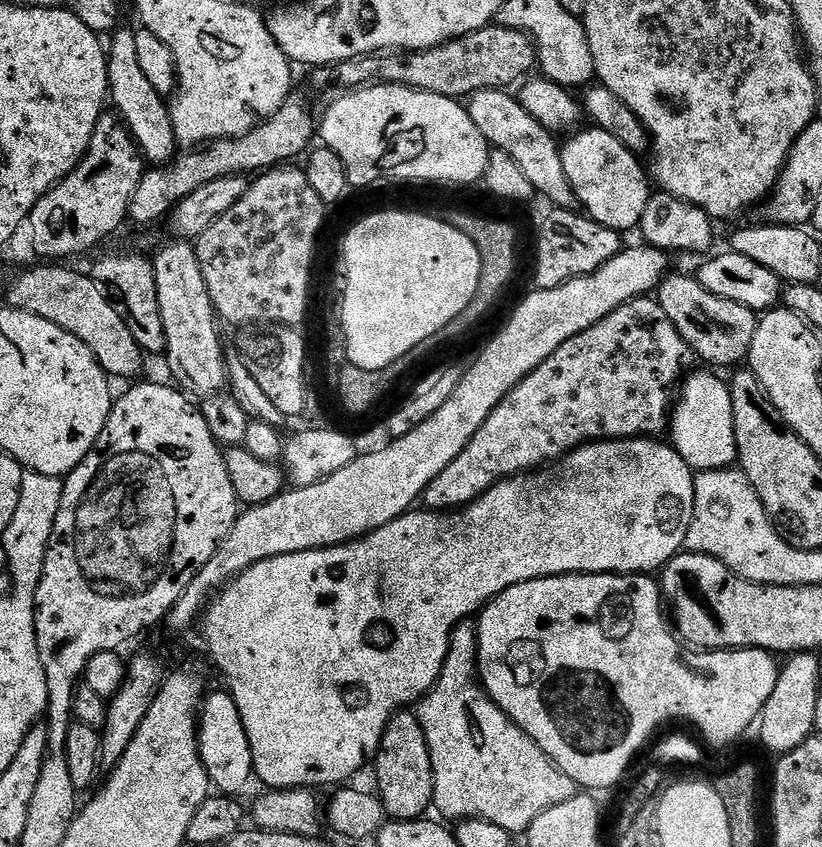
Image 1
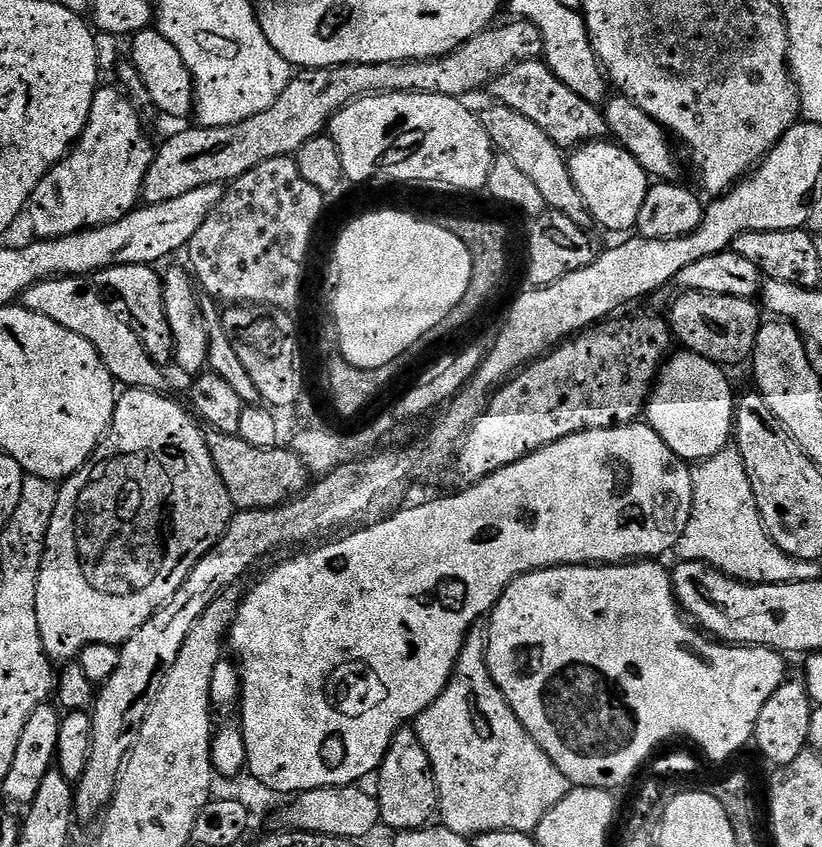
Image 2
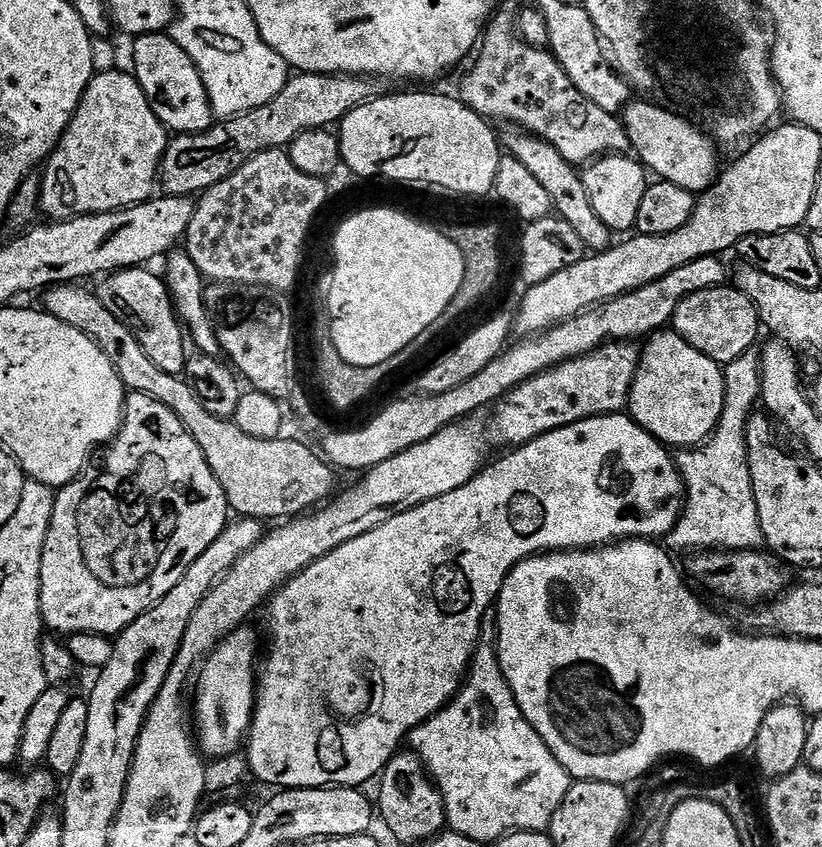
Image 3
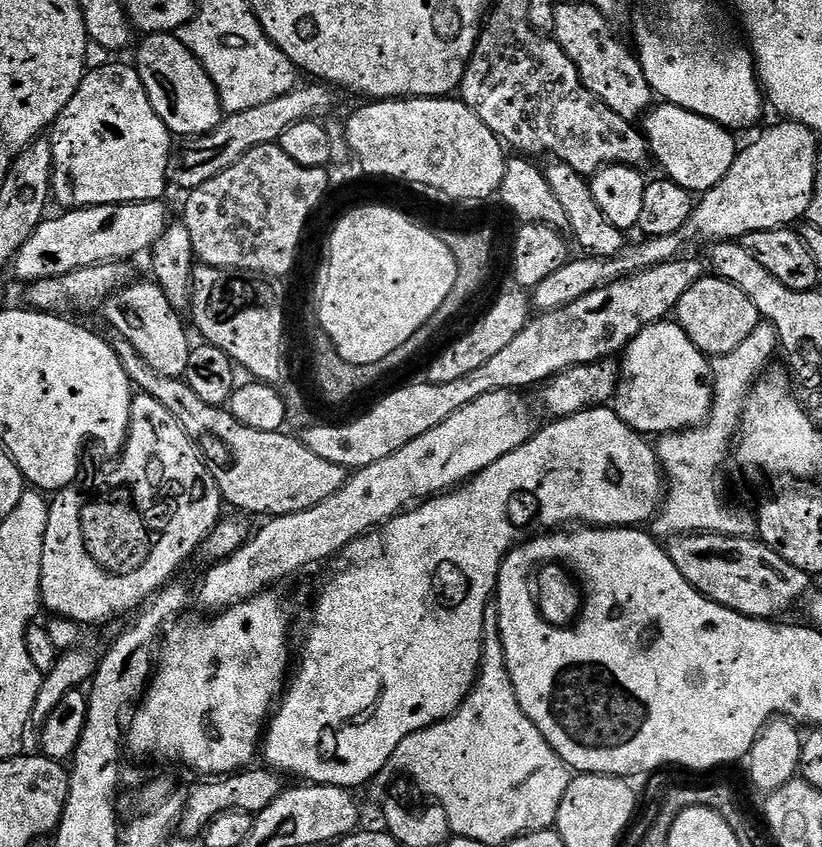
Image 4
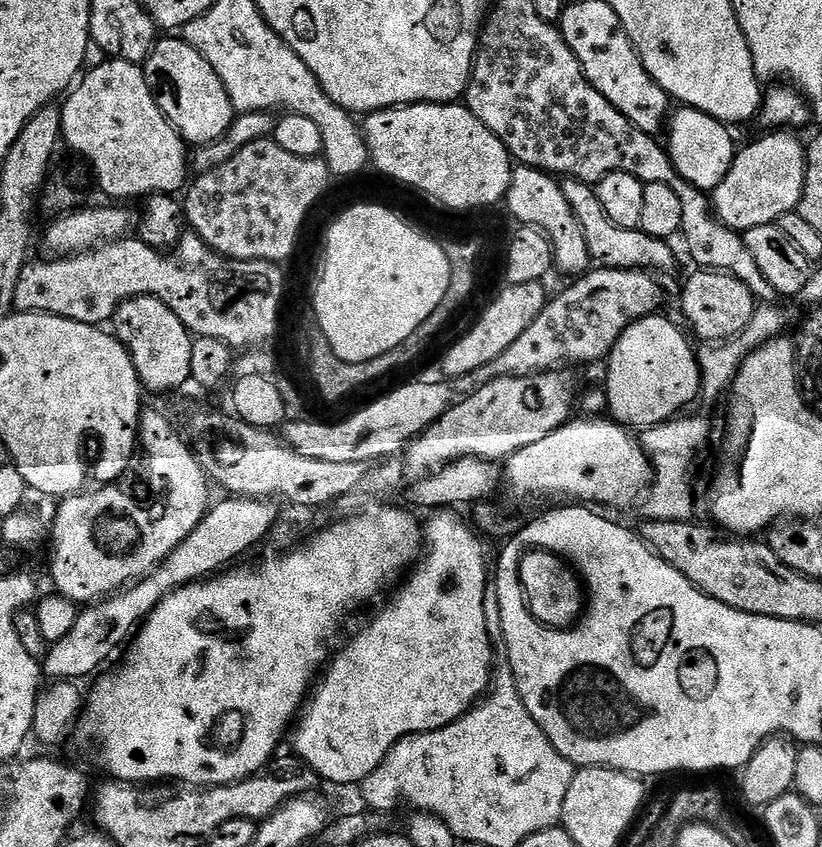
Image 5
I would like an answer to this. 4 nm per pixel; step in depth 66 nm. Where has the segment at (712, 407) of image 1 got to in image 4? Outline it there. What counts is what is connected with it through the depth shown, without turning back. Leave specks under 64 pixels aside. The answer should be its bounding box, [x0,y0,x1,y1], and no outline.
[614,319,712,438]

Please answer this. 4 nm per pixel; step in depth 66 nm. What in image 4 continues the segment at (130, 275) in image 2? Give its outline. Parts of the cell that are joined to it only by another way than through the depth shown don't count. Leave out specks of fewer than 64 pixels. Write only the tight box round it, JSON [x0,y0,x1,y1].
[102,282,194,377]

